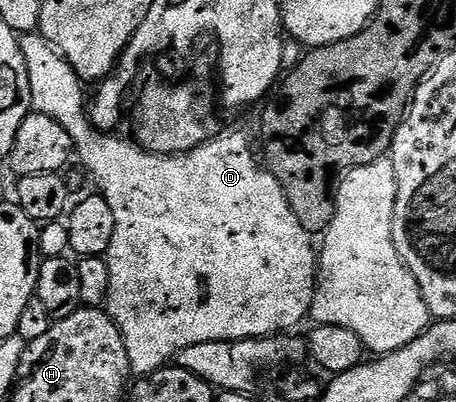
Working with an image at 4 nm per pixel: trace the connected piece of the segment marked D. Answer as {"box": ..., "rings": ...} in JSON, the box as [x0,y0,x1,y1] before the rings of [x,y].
{"box":[20,34,319,377],"rings":[[[25,34],[20,37],[23,58],[27,62],[27,78],[31,78],[31,98],[33,108],[47,114],[47,118],[55,118],[61,122],[63,130],[71,134],[76,159],[83,160],[89,166],[89,172],[97,183],[96,191],[111,206],[115,214],[115,238],[111,238],[111,246],[107,253],[107,270],[111,274],[111,286],[107,290],[105,304],[113,321],[123,334],[123,342],[127,346],[129,370],[134,377],[150,376],[166,367],[187,346],[199,346],[203,342],[219,342],[220,340],[257,340],[260,336],[275,336],[288,333],[296,324],[301,324],[313,311],[313,299],[317,289],[317,269],[319,252],[315,247],[314,237],[297,220],[291,210],[287,194],[283,186],[253,157],[249,149],[249,140],[241,132],[218,134],[206,144],[200,144],[190,152],[174,152],[171,156],[160,156],[142,148],[132,139],[120,140],[117,134],[109,135],[101,132],[89,121],[86,85],[77,76],[77,71],[65,61],[65,57],[53,47],[50,40],[40,34]]]}

